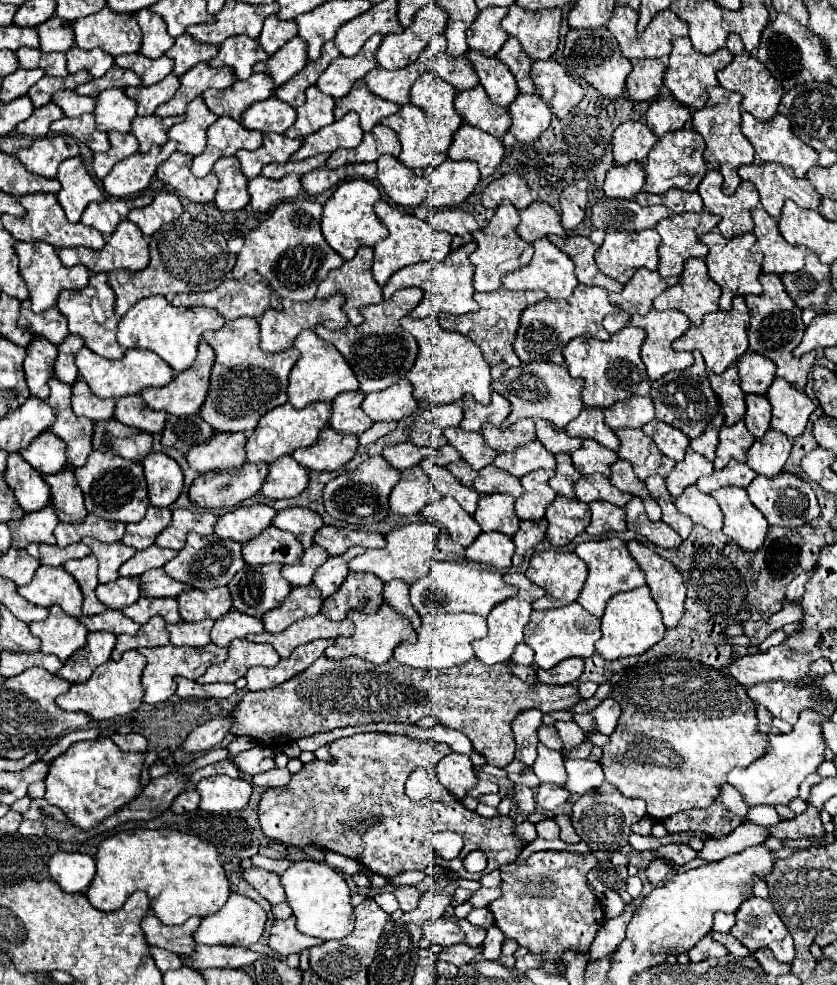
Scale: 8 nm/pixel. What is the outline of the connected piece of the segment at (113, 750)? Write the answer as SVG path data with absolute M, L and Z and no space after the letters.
M111 738L75 742L65 754L51 762L45 778L49 804L63 810L67 820L81 830L93 830L107 816L113 816L119 808L135 800L141 794L141 770L145 766L145 754L127 754Z

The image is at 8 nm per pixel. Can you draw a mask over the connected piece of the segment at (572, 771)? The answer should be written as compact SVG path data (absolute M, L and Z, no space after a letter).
M565 760L567 770L567 790L575 794L585 794L589 790L599 788L599 784L605 780L601 764L593 760Z

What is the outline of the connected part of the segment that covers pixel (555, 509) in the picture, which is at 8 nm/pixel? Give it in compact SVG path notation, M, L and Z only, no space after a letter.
M557 496L545 514L549 528L547 528L547 540L557 546L563 548L567 546L575 536L583 534L587 524L591 522L591 512L589 506L579 502L579 500L571 500L571 498L563 498Z

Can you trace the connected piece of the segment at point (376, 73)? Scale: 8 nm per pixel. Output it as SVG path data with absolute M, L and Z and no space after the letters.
M417 60L409 64L407 68L401 70L385 70L385 68L375 68L365 74L365 84L367 88L385 100L397 102L397 104L407 104L409 102L409 90L413 82L421 76L423 72L423 60Z

